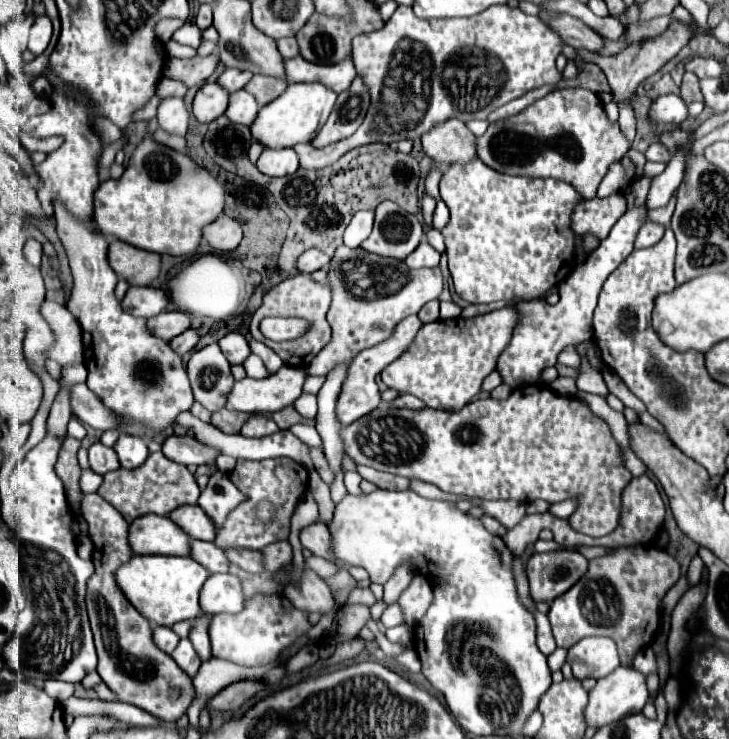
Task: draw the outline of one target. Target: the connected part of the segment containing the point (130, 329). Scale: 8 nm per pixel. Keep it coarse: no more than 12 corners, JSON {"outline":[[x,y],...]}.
{"outline":[[55,218],[87,386],[149,442],[191,408],[181,356],[123,312],[107,238]]}

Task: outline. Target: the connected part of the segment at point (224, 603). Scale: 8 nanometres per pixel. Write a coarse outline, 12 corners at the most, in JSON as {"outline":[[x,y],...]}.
{"outline":[[211,574],[201,590],[205,614],[241,612],[243,584]]}

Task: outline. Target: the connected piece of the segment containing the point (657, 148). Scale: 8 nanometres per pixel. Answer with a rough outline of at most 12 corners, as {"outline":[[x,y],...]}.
{"outline":[[655,142],[645,158],[651,162],[669,162],[665,146]]}

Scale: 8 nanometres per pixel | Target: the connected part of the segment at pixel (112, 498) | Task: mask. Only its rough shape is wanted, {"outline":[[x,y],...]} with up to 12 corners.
{"outline":[[149,454],[133,472],[103,476],[101,490],[127,522],[197,504],[187,466]]}

